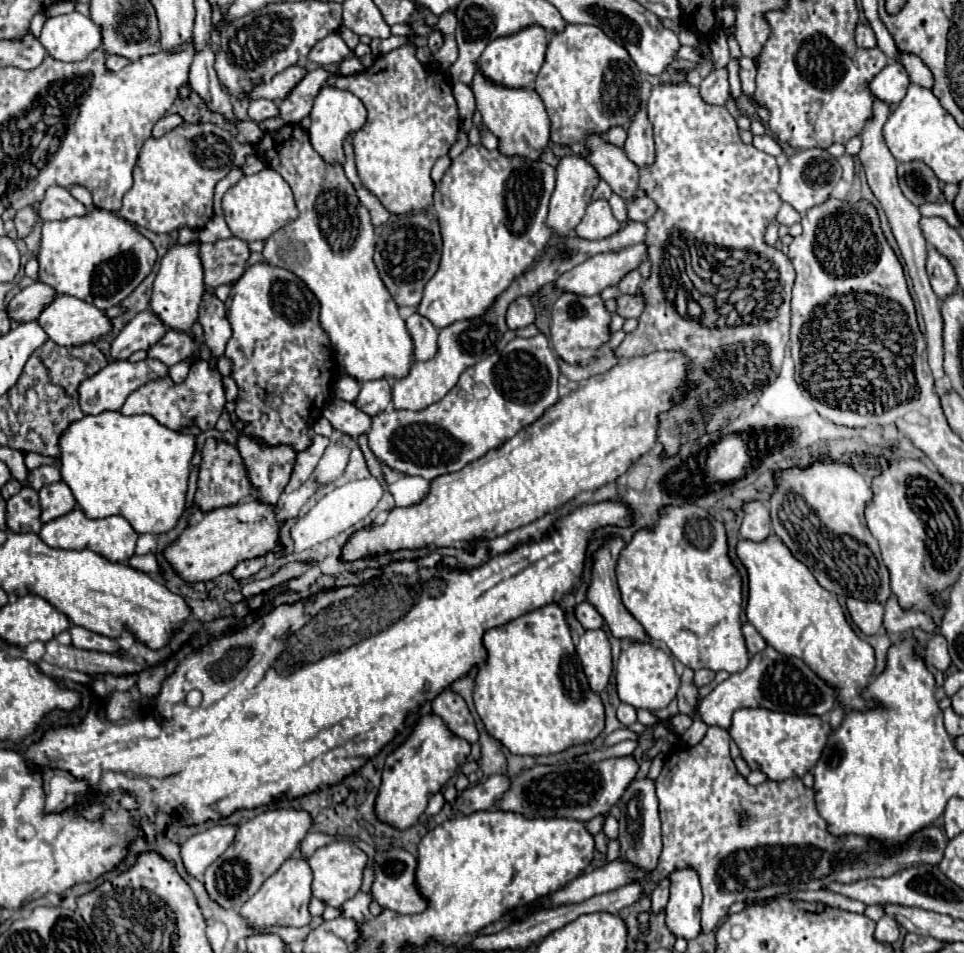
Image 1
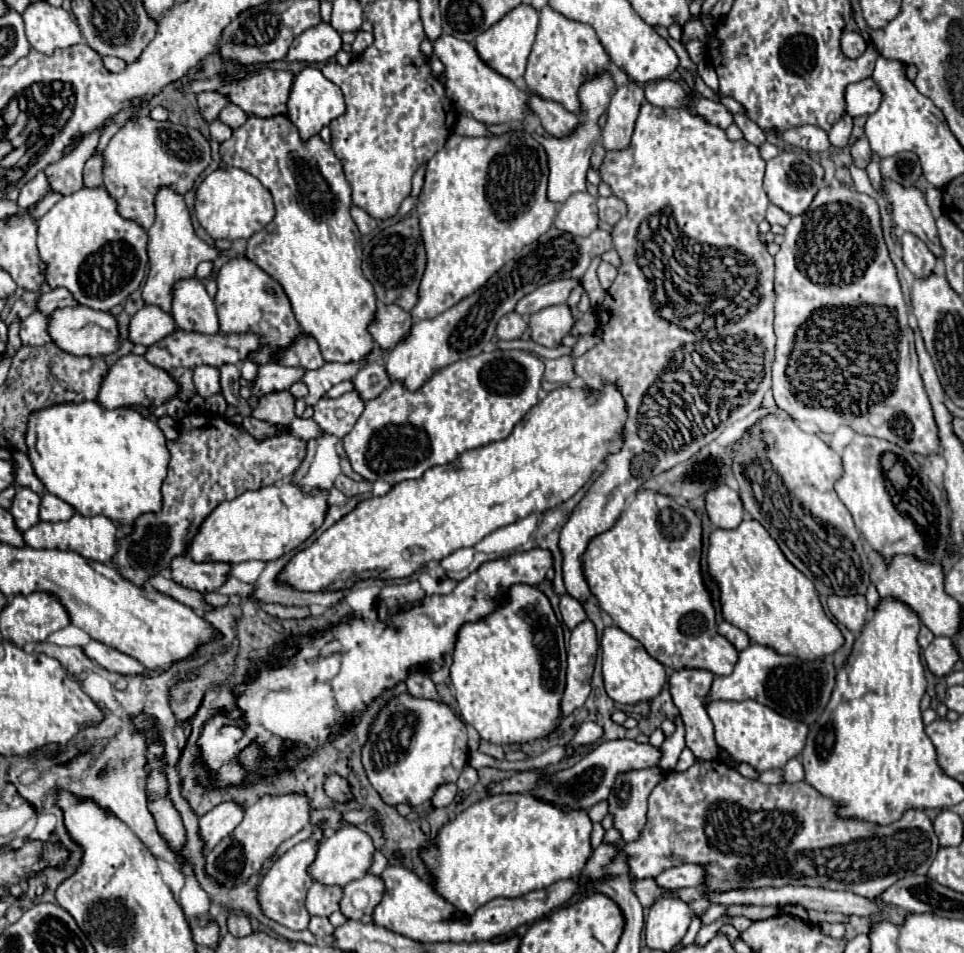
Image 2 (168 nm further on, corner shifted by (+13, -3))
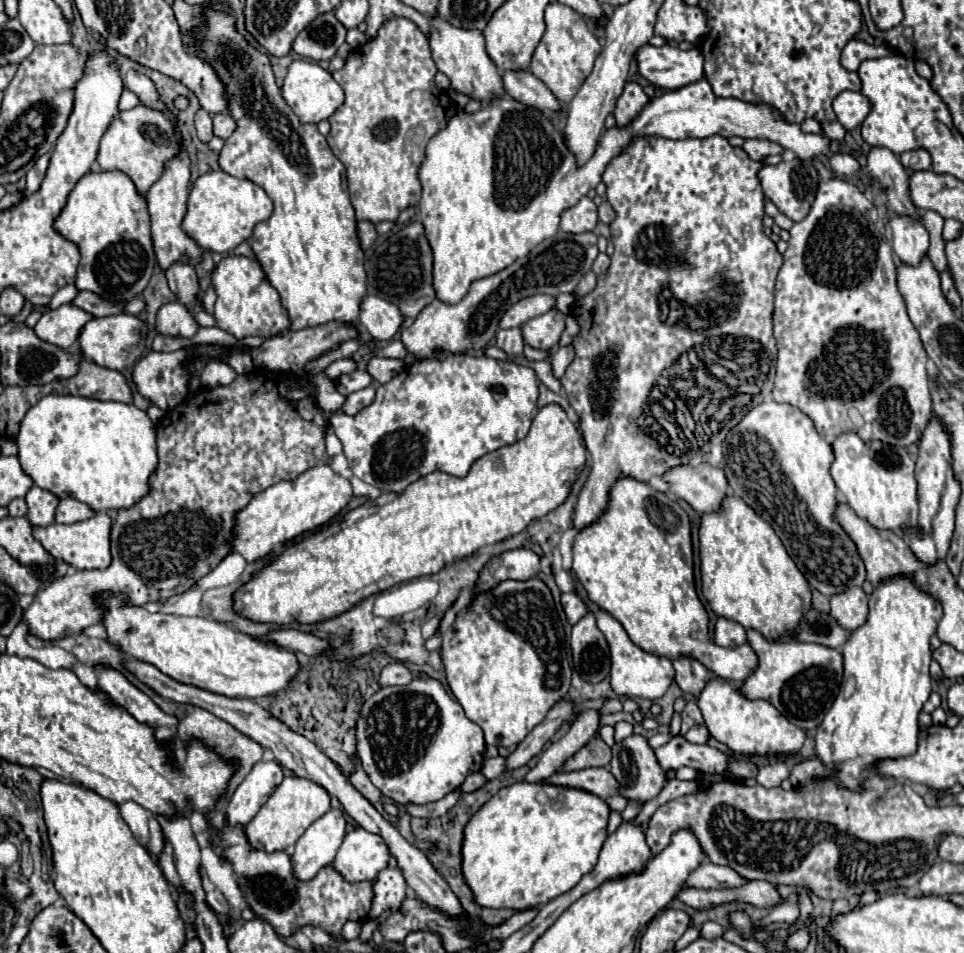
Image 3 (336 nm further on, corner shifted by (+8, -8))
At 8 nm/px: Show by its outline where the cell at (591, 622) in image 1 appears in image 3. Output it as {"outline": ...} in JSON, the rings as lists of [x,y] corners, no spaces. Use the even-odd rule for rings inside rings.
{"outline":[[[570,592],[570,594],[562,594],[562,608],[564,608],[566,618],[568,618],[570,624],[576,624],[582,616],[588,614],[586,604],[584,604],[574,592]]]}

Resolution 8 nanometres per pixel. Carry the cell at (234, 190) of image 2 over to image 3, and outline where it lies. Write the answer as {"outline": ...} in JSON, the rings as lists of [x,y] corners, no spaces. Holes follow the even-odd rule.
{"outline":[[[218,170],[218,172],[208,172],[194,182],[182,228],[188,236],[192,236],[198,242],[202,250],[232,252],[240,242],[252,236],[254,226],[258,222],[270,218],[272,210],[274,210],[272,200],[258,184],[234,178]]]}

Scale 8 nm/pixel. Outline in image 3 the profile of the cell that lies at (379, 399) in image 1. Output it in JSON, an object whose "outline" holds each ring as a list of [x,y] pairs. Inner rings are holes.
{"outline":[[[372,358],[366,366],[368,374],[376,384],[388,384],[398,372],[404,368],[402,360],[392,360],[392,358]]]}

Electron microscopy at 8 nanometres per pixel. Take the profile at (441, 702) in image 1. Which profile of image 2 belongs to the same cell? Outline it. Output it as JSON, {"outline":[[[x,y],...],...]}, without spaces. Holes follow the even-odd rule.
{"outline":[[[409,669],[405,685],[409,689],[411,695],[415,697],[429,697],[429,699],[439,699],[435,683],[429,679],[427,673],[423,673],[421,669]]]}

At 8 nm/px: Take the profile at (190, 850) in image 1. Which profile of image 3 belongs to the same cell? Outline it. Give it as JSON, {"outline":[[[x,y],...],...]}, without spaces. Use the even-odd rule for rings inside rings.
{"outline":[[[260,760],[228,800],[224,824],[246,826],[256,816],[258,808],[272,796],[274,788],[278,788],[282,778],[282,766],[276,760]]]}

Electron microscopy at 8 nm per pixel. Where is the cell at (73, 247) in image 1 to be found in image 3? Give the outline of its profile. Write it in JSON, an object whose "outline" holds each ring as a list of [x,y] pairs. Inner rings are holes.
{"outline":[[[92,172],[82,176],[54,220],[54,228],[80,250],[80,264],[74,276],[74,286],[78,290],[88,290],[102,300],[124,304],[140,296],[148,286],[156,264],[150,238],[150,216],[146,200],[126,174]]]}

